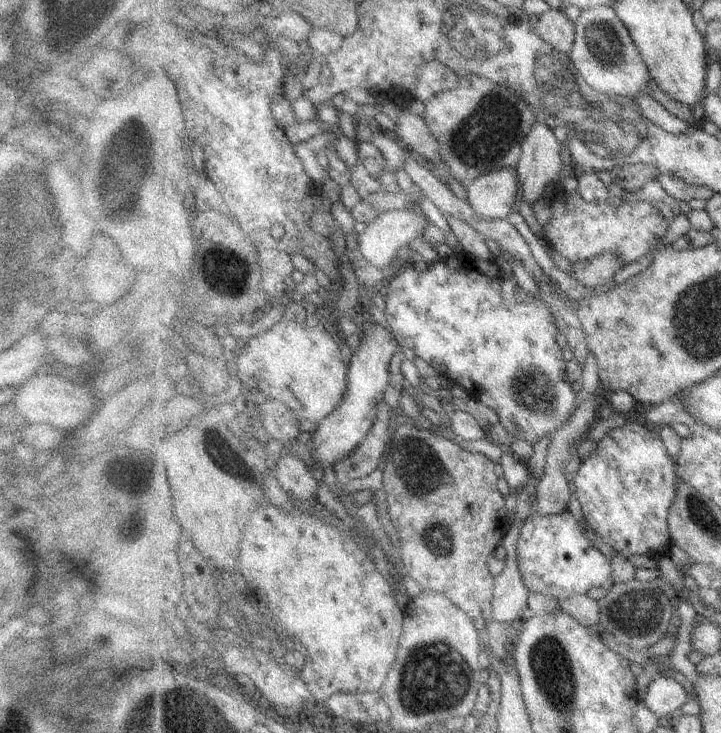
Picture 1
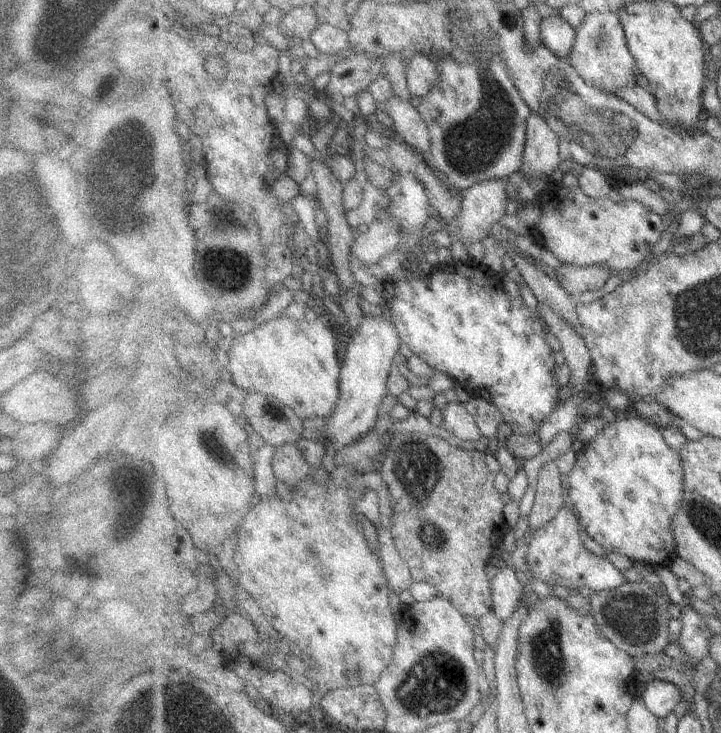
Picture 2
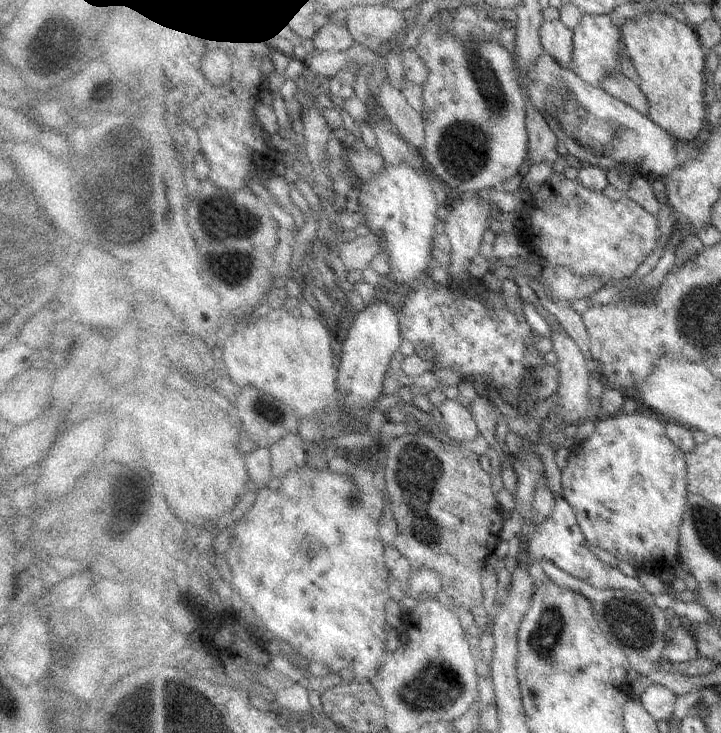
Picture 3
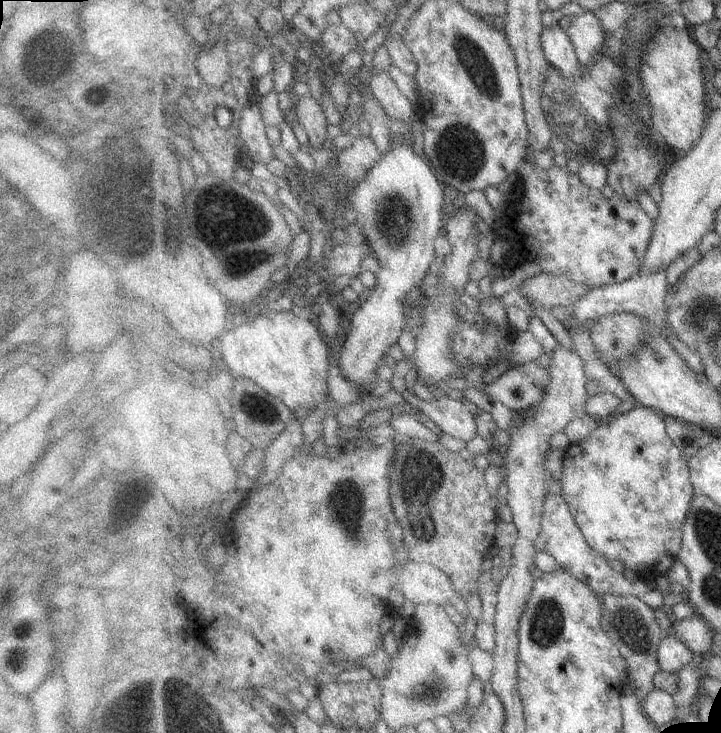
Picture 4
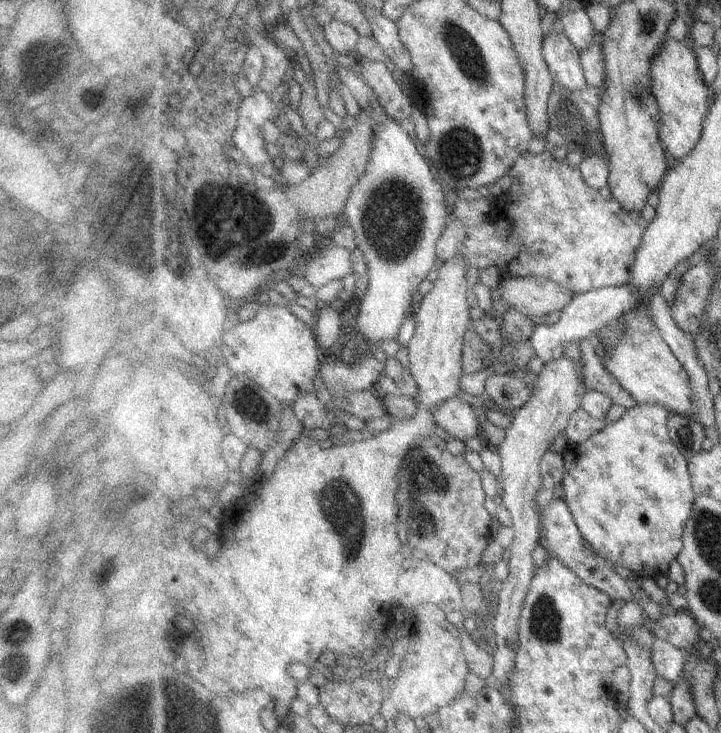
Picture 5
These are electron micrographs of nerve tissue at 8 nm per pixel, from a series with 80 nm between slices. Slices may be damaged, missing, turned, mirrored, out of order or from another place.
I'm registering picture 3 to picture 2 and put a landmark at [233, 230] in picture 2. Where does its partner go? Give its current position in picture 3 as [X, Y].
[233, 230]

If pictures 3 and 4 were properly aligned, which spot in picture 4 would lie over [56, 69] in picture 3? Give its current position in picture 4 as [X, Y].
[56, 69]

